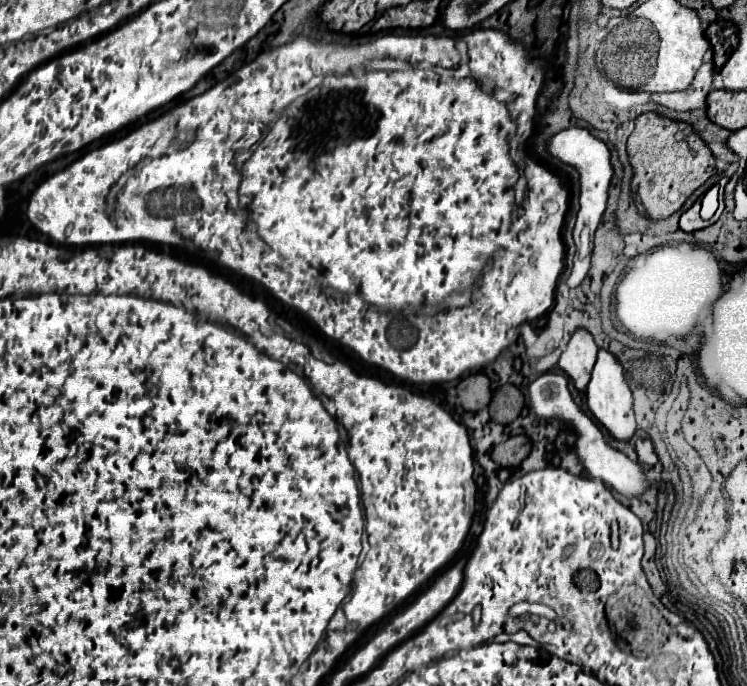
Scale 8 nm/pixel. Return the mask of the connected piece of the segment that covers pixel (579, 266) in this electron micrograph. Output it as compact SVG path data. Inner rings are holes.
M576 254L576 258L574 258L574 268L572 268L572 274L570 274L570 278L568 278L568 286L570 286L570 288L580 286L580 284L584 282L584 278L588 276L588 270L590 270L590 256L580 258L580 256Z

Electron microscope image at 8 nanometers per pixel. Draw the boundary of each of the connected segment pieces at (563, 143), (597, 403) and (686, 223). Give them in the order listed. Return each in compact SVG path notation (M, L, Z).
M568 128L568 130L558 132L548 142L548 150L550 150L552 156L562 160L564 164L570 164L570 166L578 168L578 172L580 172L580 212L578 212L578 220L576 220L576 228L574 228L574 242L580 244L582 228L590 226L592 232L594 232L600 224L600 218L606 212L608 190L610 190L612 176L614 176L610 150L602 140L594 138L586 128Z
M604 348L598 350L598 358L596 358L596 364L594 364L588 388L586 388L586 398L588 398L590 412L608 428L608 432L614 438L630 440L634 436L636 418L634 418L634 410L632 410L632 390L626 382L624 368L622 368L620 360Z
M696 200L692 204L692 208L688 208L682 216L680 216L680 228L684 232L694 232L694 230L702 230L706 226L710 226L712 222L706 222L700 218L700 200Z

